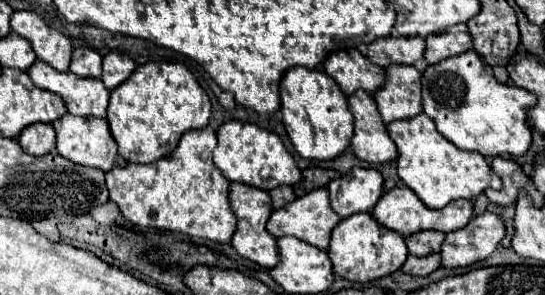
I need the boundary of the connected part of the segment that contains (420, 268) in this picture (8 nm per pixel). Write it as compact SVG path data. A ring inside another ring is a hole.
M430 254L428 258L418 258L418 256L408 256L408 260L402 266L402 272L406 274L416 274L416 276L428 276L436 268L440 268L440 254Z

